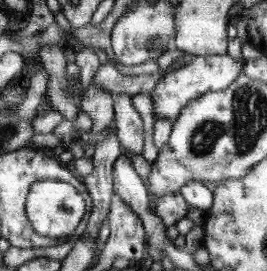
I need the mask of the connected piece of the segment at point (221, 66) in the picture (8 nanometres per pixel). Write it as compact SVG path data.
M228 53L222 55L194 56L188 59L188 62L175 69L173 72L163 76L149 94L153 100L153 114L155 117L163 117L175 122L182 110L198 98L204 97L211 92L225 90L233 82L238 80L242 73L244 62L232 58Z

